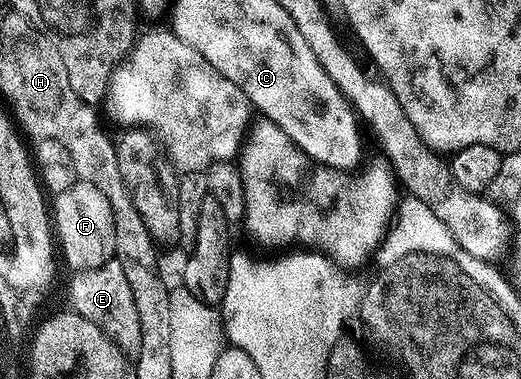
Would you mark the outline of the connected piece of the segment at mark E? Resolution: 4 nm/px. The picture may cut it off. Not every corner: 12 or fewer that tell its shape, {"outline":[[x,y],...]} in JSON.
{"outline":[[112,258],[78,271],[72,311],[95,322],[126,358],[141,345],[135,298]]}

